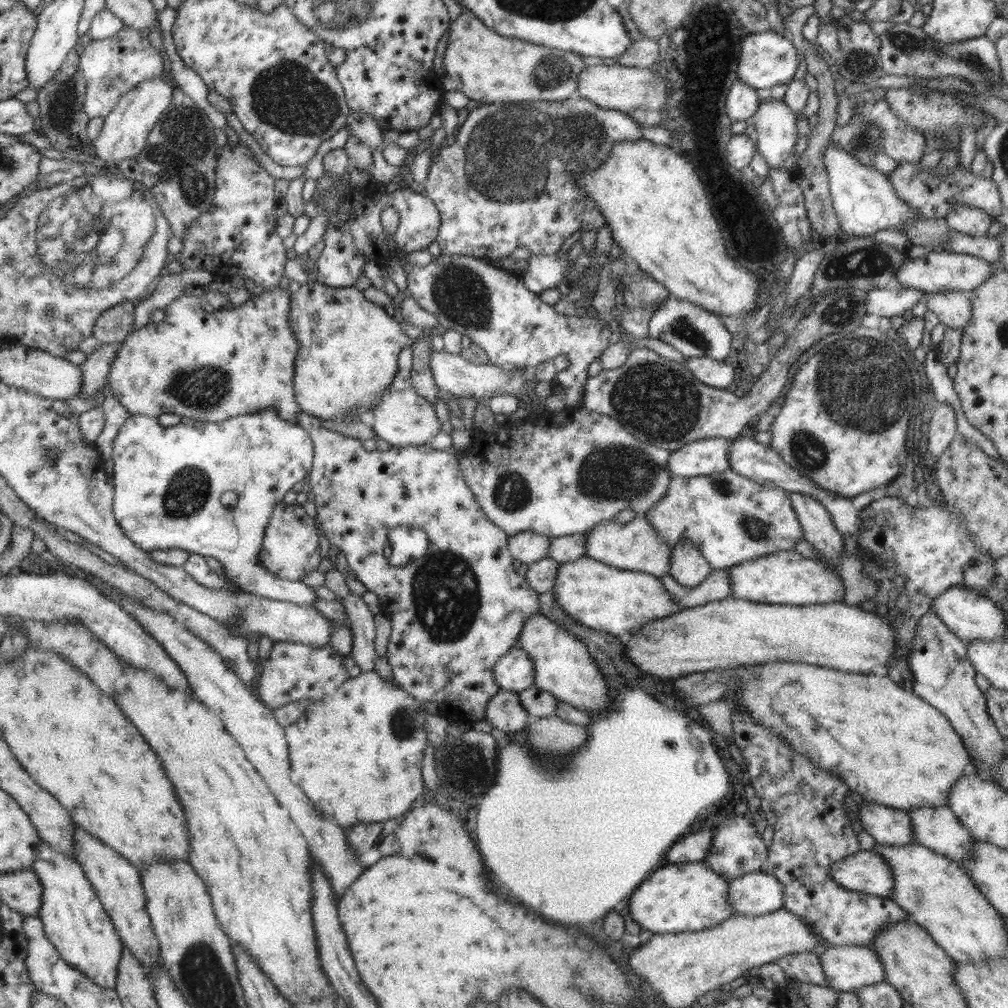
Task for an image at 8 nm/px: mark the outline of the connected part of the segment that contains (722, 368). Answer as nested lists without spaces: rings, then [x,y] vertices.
[[[687,357],[685,367],[698,382],[716,389],[726,389],[734,380],[734,368],[730,363],[708,357]]]

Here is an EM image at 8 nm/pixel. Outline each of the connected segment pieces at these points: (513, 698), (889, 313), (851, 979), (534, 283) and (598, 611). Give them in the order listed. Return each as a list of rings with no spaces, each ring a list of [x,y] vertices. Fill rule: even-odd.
[[[500,689],[485,708],[485,721],[503,732],[522,733],[531,722],[530,715],[521,705],[517,693]]]
[[[899,283],[892,289],[870,290],[865,302],[867,314],[886,318],[903,316],[906,310],[910,310],[926,294],[928,293],[904,287]]]
[[[870,945],[826,947],[820,952],[819,959],[828,987],[839,994],[878,984],[886,976],[878,953]]]
[[[538,254],[531,255],[527,262],[528,267],[521,277],[526,288],[539,295],[545,290],[557,288],[557,284],[566,282],[564,276],[574,260],[557,254]]]
[[[589,557],[580,558],[576,562],[560,563],[552,589],[556,604],[566,614],[576,618],[580,625],[614,634],[623,644],[646,624],[662,620],[682,609],[662,586],[659,577],[607,566]]]

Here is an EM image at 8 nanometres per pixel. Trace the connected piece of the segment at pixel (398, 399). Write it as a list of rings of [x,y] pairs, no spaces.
[[[412,387],[402,391],[388,391],[373,408],[374,432],[394,447],[422,446],[441,431],[435,405],[420,396]]]

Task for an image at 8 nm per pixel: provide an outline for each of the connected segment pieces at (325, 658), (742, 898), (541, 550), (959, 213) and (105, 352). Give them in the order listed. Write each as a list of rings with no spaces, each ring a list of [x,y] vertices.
[[[275,641],[269,659],[260,661],[258,667],[258,696],[272,711],[302,698],[309,698],[312,703],[320,702],[327,696],[332,696],[349,677],[342,655],[330,644],[315,647],[308,643]]]
[[[756,871],[729,882],[727,901],[733,914],[758,916],[783,905],[783,886],[771,874]]]
[[[525,531],[524,533],[509,535],[507,545],[510,555],[517,564],[530,565],[547,558],[550,543],[550,536]]]
[[[964,203],[952,207],[945,216],[945,221],[949,228],[975,237],[986,235],[994,223],[991,215]]]
[[[122,342],[116,344],[101,343],[100,348],[87,355],[87,359],[79,367],[82,371],[83,387],[79,396],[86,400],[100,390],[105,391],[108,384],[108,373],[115,360],[117,350],[121,347]]]

